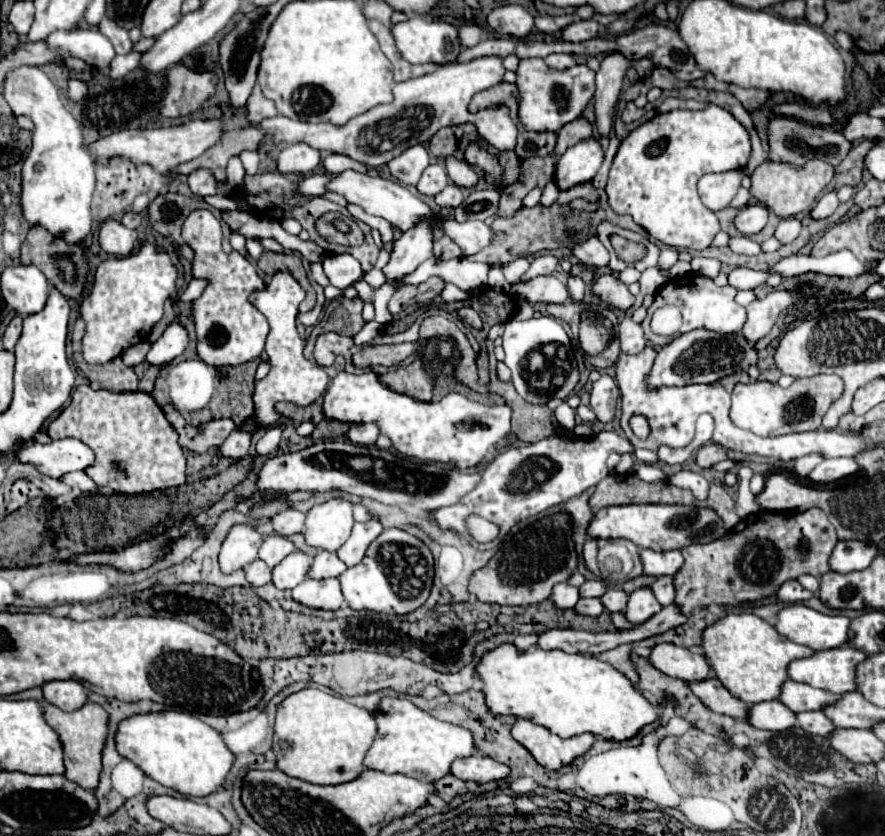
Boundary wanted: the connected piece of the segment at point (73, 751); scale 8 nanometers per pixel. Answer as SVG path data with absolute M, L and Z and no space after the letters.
M42 703L42 713L44 713L46 723L60 737L60 743L64 749L64 767L66 767L64 777L68 777L70 781L76 781L84 789L94 789L98 785L98 775L102 769L100 751L104 747L106 733L108 733L108 729L106 729L108 713L96 703L86 703L84 707L80 707L76 711L62 711L50 703Z

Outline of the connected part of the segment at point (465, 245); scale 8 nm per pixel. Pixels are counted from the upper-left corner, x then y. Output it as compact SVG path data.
M444 219L442 227L444 227L444 233L460 245L464 255L478 253L480 249L488 247L496 237L496 233L484 221L456 223L452 219Z

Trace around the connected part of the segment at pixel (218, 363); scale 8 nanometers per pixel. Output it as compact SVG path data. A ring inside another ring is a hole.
M192 211L182 225L182 237L196 253L192 261L192 275L210 279L210 285L204 289L202 297L192 305L198 357L214 367L242 365L260 357L268 337L268 319L248 301L248 295L256 289L264 289L264 281L240 253L224 253L220 249L222 229L210 211Z

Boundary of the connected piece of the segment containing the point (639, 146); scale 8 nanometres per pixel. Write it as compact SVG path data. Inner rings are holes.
M708 105L702 111L676 109L660 113L620 143L610 167L606 195L618 215L632 215L638 225L664 245L706 249L720 225L716 215L702 205L696 183L706 173L744 169L748 157L748 131L726 109Z

